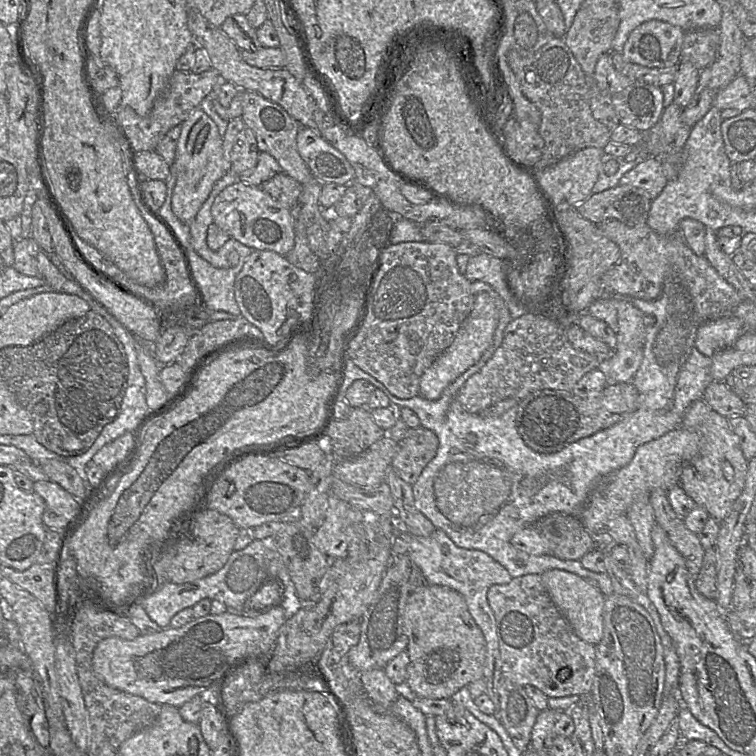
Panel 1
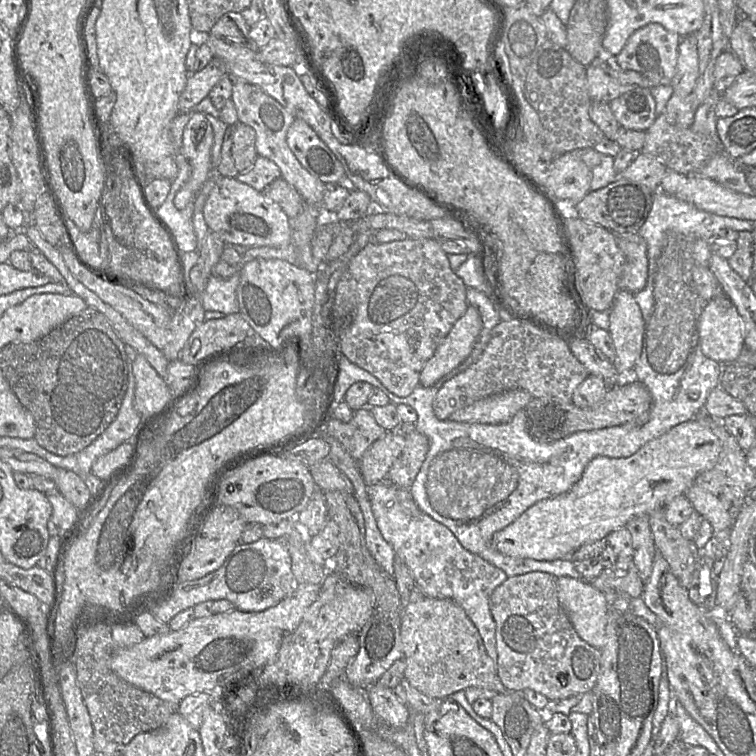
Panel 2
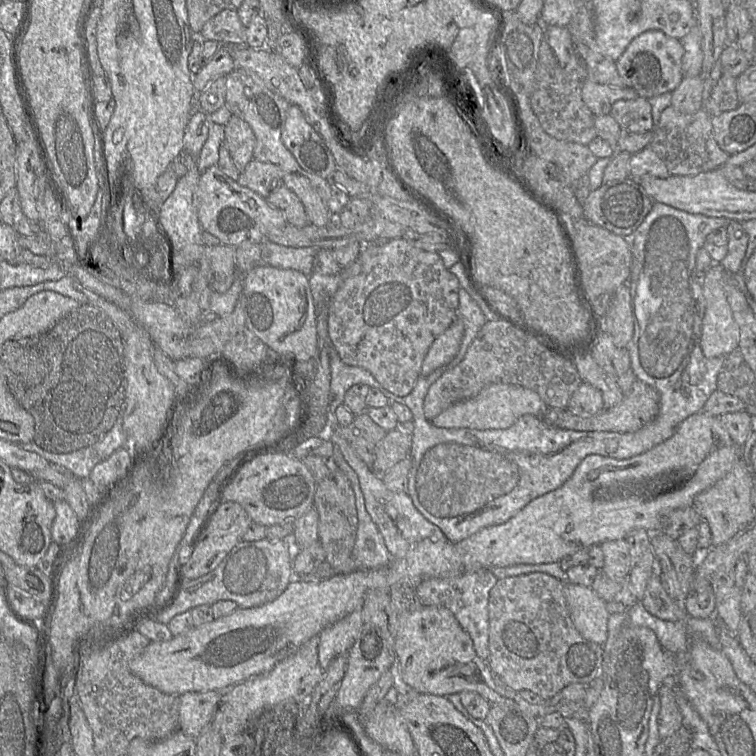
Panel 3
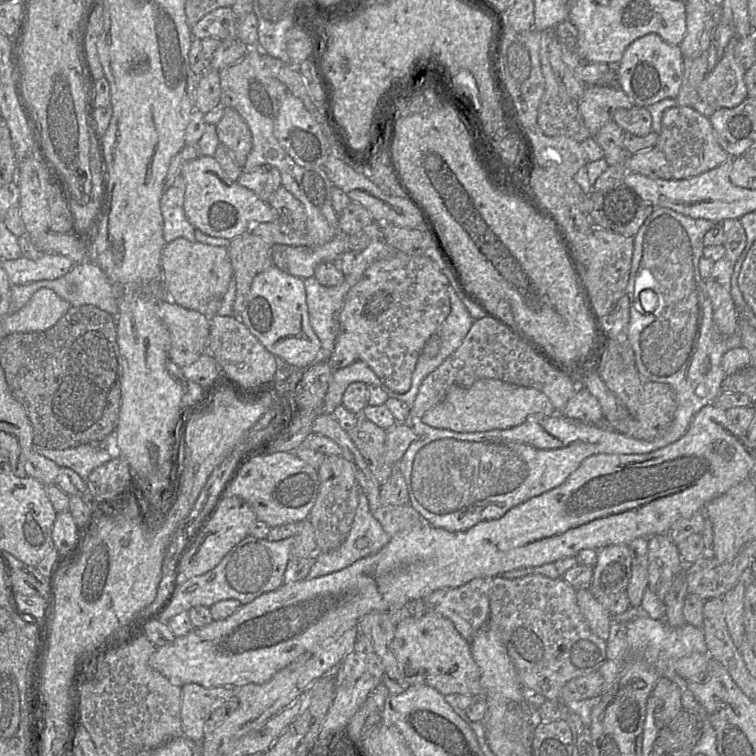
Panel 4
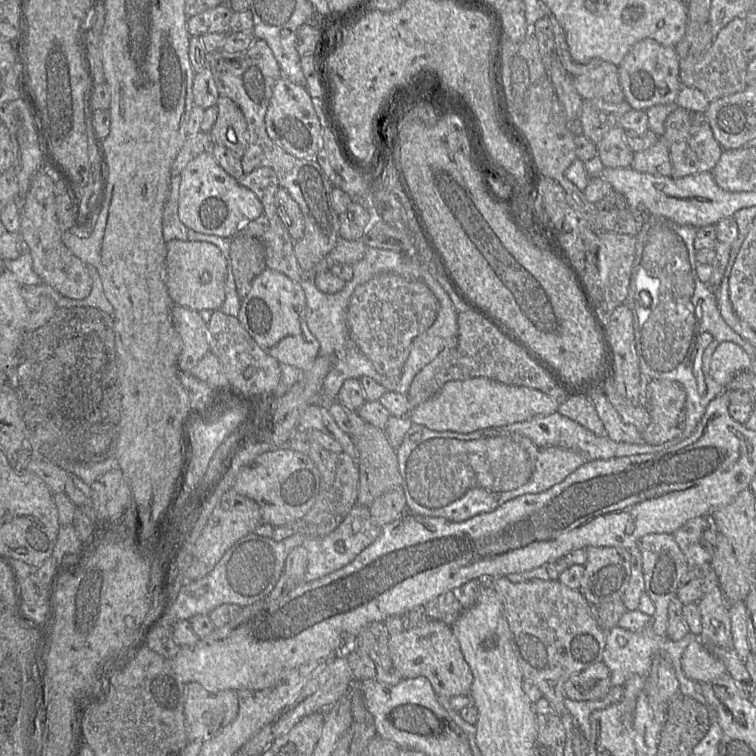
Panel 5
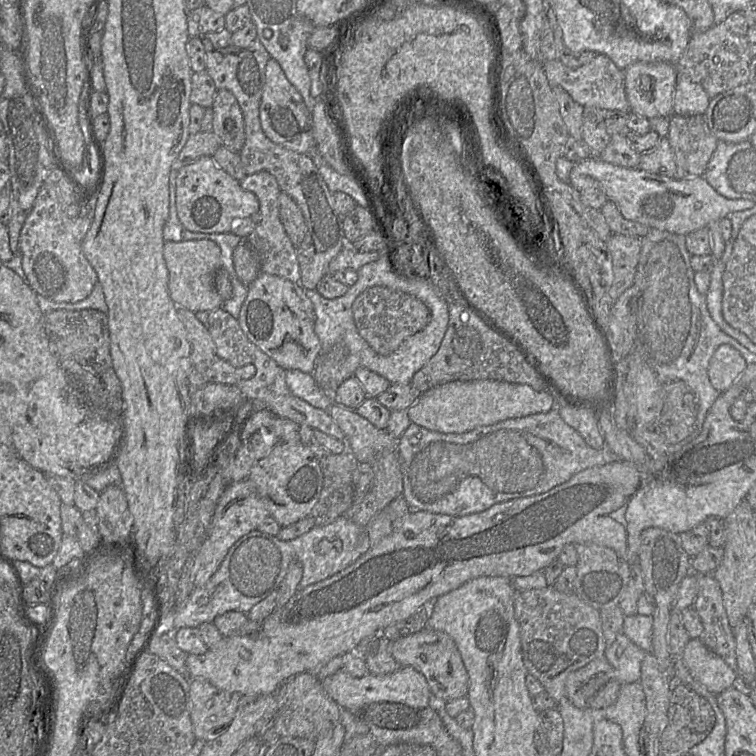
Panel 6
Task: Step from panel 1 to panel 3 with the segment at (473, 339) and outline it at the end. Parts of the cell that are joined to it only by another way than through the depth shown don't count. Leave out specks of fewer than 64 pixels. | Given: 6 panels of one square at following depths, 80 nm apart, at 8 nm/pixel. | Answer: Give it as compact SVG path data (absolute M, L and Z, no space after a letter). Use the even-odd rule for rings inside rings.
M456 317L430 346L421 368L421 375L428 376L434 370L449 363L457 354L464 333L463 321Z

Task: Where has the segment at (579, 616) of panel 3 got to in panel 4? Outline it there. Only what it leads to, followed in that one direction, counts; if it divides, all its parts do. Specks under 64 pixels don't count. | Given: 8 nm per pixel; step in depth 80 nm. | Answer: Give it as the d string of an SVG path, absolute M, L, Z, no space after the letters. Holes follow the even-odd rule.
M589 589L576 591L577 604L591 631L600 639L607 641L611 626L611 616L592 595Z

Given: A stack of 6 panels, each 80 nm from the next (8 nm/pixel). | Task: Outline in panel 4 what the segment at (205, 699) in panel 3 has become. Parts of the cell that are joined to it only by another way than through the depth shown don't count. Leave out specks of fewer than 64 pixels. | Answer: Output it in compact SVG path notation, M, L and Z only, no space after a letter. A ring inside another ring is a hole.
M195 683L181 688L183 735L194 743L201 743L207 733L220 726L238 707L234 688L205 688Z

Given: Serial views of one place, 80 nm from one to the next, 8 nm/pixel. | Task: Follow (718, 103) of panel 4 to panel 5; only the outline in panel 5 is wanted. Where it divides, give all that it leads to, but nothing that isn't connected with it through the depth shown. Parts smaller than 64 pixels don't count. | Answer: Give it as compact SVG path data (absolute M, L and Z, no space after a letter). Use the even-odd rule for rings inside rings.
M742 17L730 21L716 36L702 57L687 55L679 60L679 80L683 86L701 91L711 103L722 97L743 91L747 85L749 61L743 53L744 34L748 28Z

